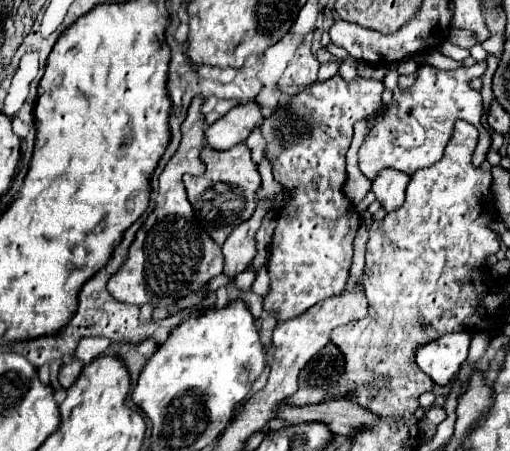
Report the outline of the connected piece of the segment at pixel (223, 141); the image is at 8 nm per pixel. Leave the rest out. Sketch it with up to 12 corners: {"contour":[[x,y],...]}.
{"contour":[[256,101],[236,105],[206,129],[218,151],[246,141],[262,123]]}

